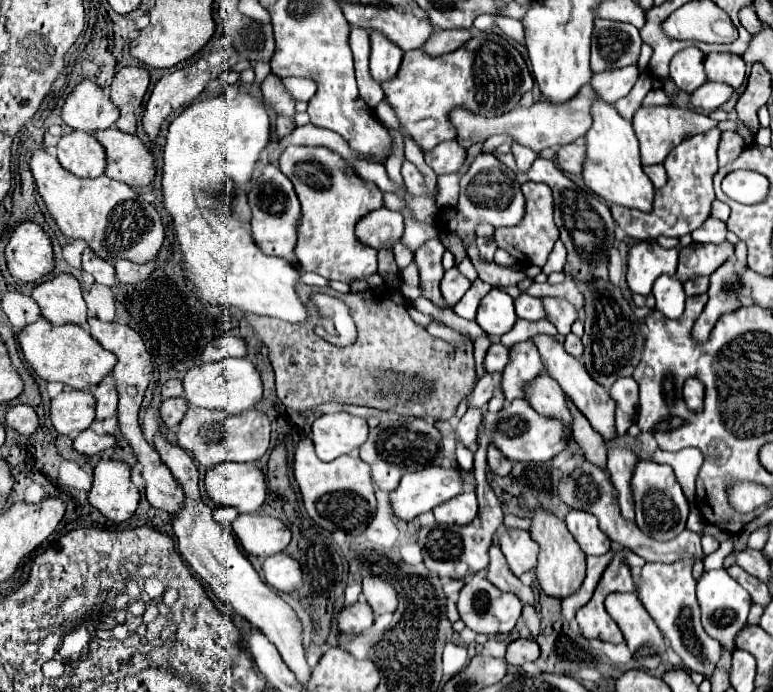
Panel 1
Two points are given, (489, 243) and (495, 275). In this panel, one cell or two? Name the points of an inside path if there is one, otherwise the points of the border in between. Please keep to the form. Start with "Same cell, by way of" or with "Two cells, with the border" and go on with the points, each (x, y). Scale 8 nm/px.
Two cells, with the border (475, 239), (481, 257), (483, 259), (486, 259), (487, 261), (493, 260)

